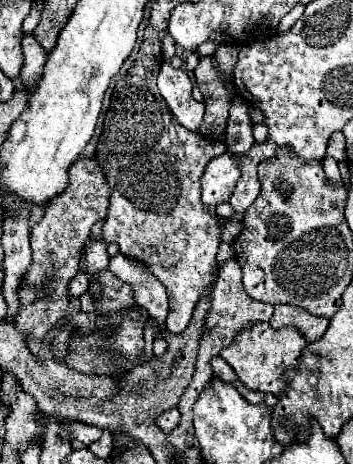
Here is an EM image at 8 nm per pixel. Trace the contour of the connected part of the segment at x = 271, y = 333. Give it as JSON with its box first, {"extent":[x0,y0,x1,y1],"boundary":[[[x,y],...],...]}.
{"extent":[220,322,308,396],"boundary":[[[256,322],[250,328],[240,330],[236,336],[238,338],[234,338],[234,342],[228,348],[224,348],[220,356],[234,368],[234,372],[238,374],[240,382],[246,388],[258,392],[272,392],[280,396],[288,386],[284,374],[298,366],[300,354],[308,344],[302,332],[294,326],[284,326],[280,330],[274,330],[268,322]]]}

